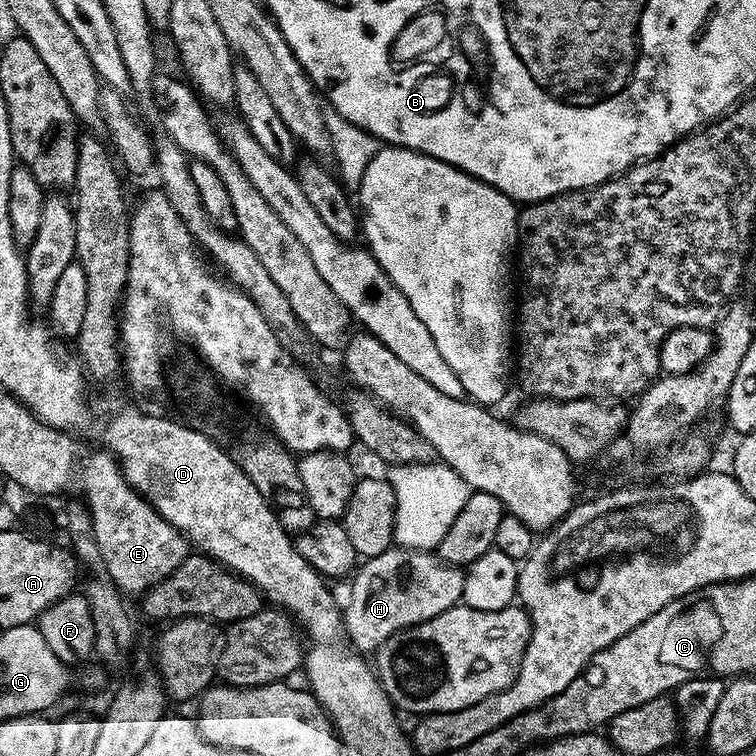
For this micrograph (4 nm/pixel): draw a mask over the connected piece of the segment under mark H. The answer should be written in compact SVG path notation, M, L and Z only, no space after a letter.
M393 546L387 548L387 550L382 554L367 557L367 559L357 567L354 575L351 577L350 583L352 583L352 597L349 598L348 605L345 603L342 608L344 635L348 637L348 643L361 654L375 654L379 652L380 647L382 647L394 634L398 634L404 628L413 628L414 626L418 626L422 622L426 622L430 618L434 618L446 610L455 608L456 605L461 603L464 599L464 572L461 571L457 565L445 564L444 561L440 559L439 555L433 554L431 551L417 550L415 548Z

